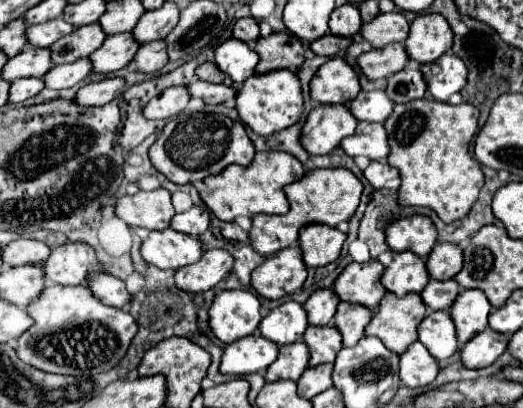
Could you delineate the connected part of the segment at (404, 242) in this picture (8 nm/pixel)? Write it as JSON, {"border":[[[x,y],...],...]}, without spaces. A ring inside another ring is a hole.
{"border":[[[413,214],[395,220],[387,226],[387,244],[395,252],[417,252],[421,258],[427,258],[437,242],[437,230],[433,222],[423,214]]]}

